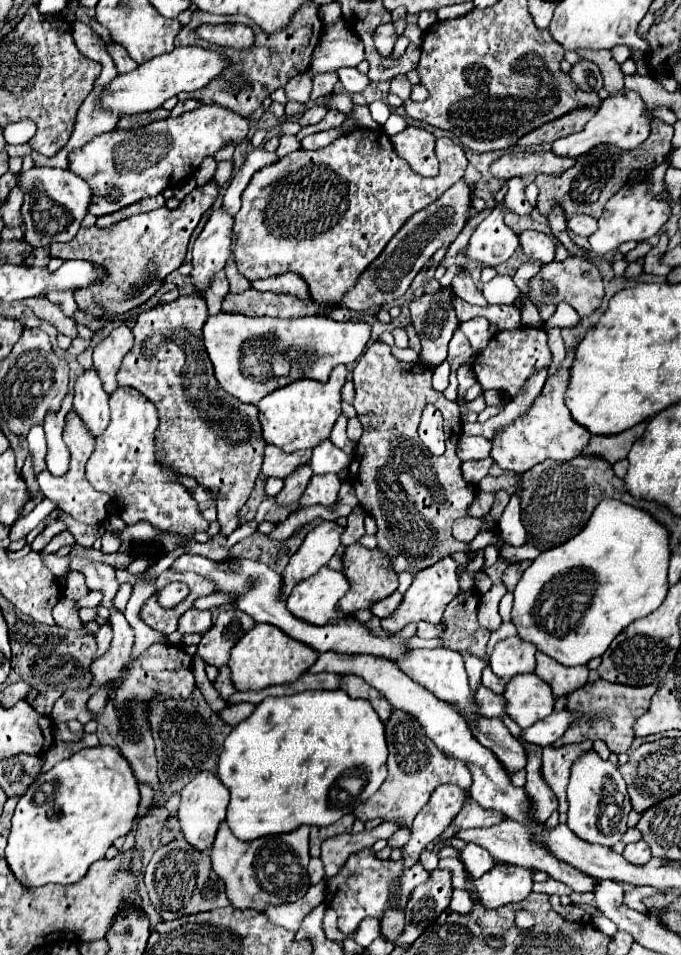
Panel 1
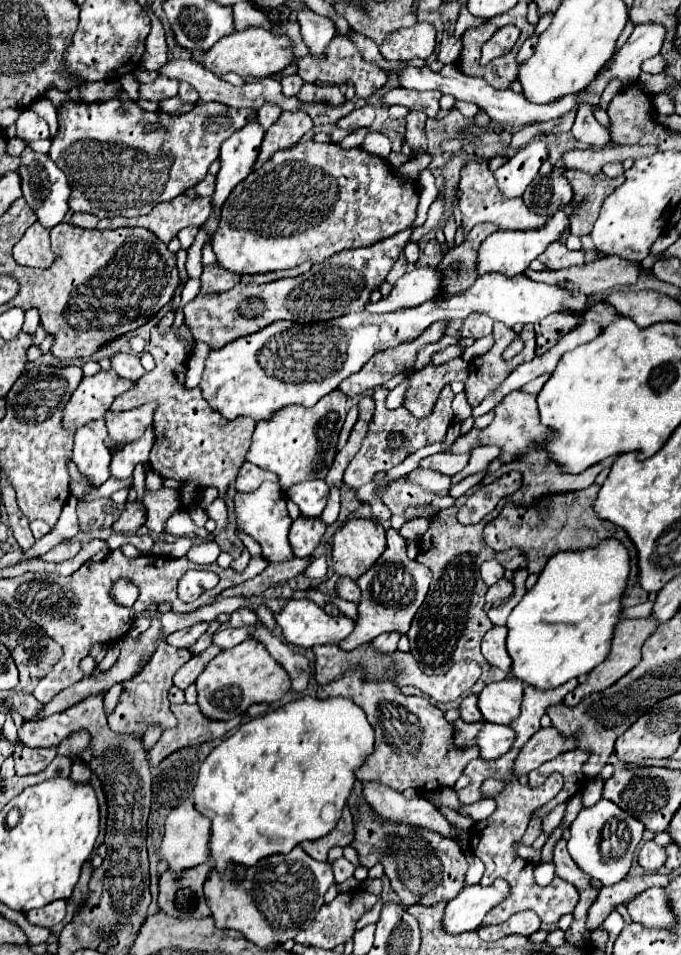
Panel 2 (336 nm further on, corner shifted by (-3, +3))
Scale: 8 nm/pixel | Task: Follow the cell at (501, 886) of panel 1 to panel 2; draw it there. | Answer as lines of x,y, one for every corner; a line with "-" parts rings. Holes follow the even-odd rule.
494,880
492,886
484,888
480,884
466,886
452,902
446,904
444,930
450,934
460,934
476,930
486,918
488,910
496,908
504,898
508,898
508,882

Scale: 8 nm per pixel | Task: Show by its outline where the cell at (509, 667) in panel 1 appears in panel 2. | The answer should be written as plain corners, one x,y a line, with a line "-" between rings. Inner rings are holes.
494,626
492,630
488,630
486,636
482,638
482,654
492,666
510,674
512,658
508,658
506,650
506,634
508,634
506,626

